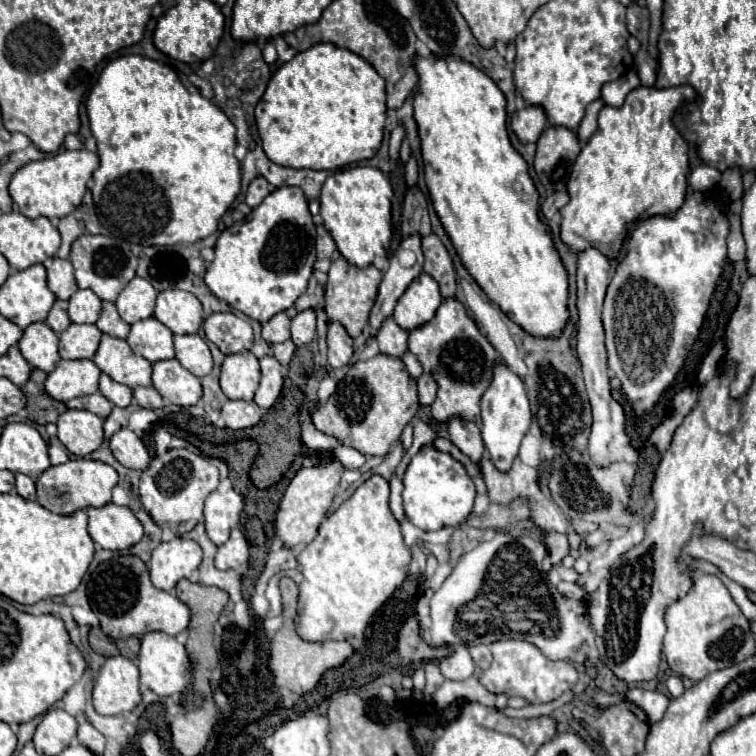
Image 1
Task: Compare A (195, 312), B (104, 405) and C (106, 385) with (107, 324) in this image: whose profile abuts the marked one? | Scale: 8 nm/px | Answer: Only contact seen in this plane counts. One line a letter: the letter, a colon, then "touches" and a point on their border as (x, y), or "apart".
A: apart
B: apart
C: apart

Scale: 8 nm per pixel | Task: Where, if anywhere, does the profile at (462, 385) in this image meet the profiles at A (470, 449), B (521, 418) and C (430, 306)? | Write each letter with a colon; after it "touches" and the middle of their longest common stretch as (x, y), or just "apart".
A: touches (463, 420)
B: touches (484, 392)
C: touches (431, 319)

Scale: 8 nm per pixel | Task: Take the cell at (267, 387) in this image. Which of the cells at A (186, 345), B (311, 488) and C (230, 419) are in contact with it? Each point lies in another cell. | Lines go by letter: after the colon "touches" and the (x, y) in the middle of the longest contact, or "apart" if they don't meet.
A: apart
B: apart
C: touches (258, 406)

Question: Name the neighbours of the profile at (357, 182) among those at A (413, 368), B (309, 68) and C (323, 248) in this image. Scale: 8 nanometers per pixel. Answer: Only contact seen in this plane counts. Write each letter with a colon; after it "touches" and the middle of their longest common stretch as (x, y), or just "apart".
A: apart
B: touches (343, 167)
C: touches (331, 236)

